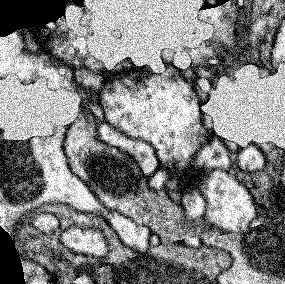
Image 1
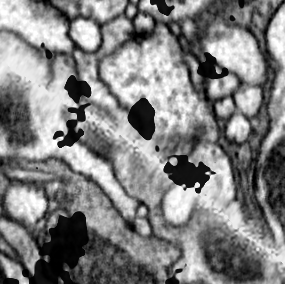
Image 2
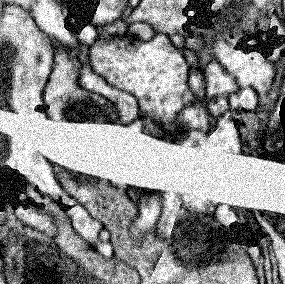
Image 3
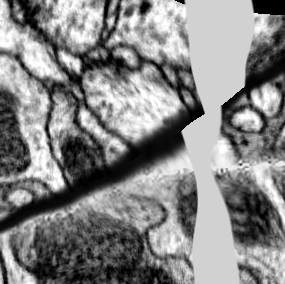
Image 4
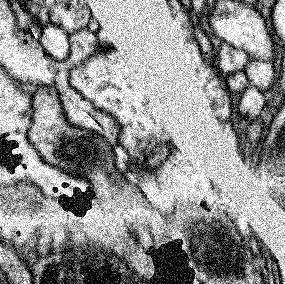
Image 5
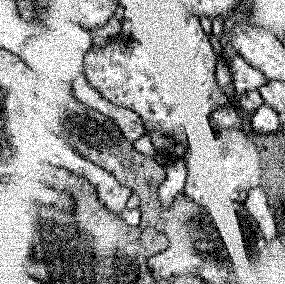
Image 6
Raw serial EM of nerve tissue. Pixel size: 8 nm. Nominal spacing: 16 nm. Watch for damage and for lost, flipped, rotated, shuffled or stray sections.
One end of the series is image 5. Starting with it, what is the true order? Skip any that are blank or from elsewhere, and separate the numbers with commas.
5, 2, 6, 3, 4, 1

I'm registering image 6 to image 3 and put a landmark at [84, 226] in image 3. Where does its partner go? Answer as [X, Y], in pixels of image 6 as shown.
[112, 195]

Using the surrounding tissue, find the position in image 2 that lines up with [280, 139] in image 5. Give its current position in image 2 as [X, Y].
[271, 159]

